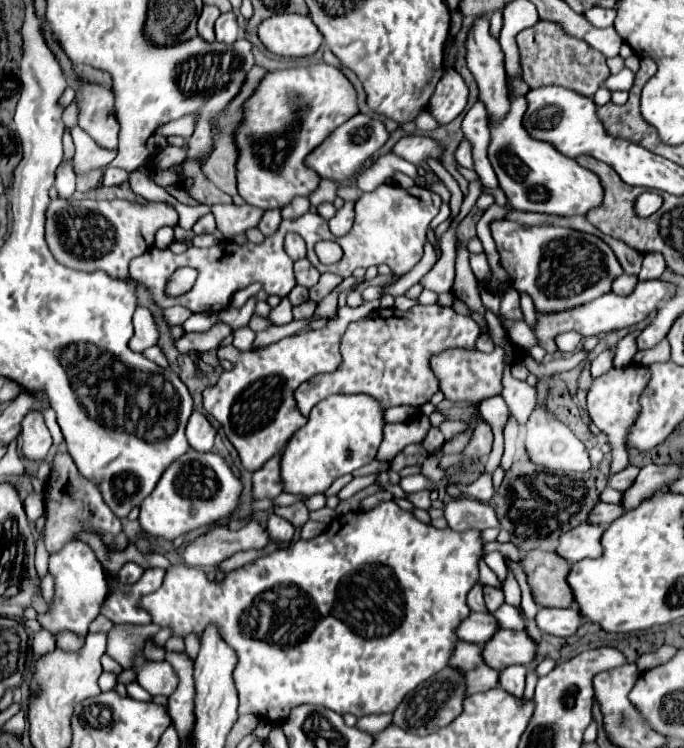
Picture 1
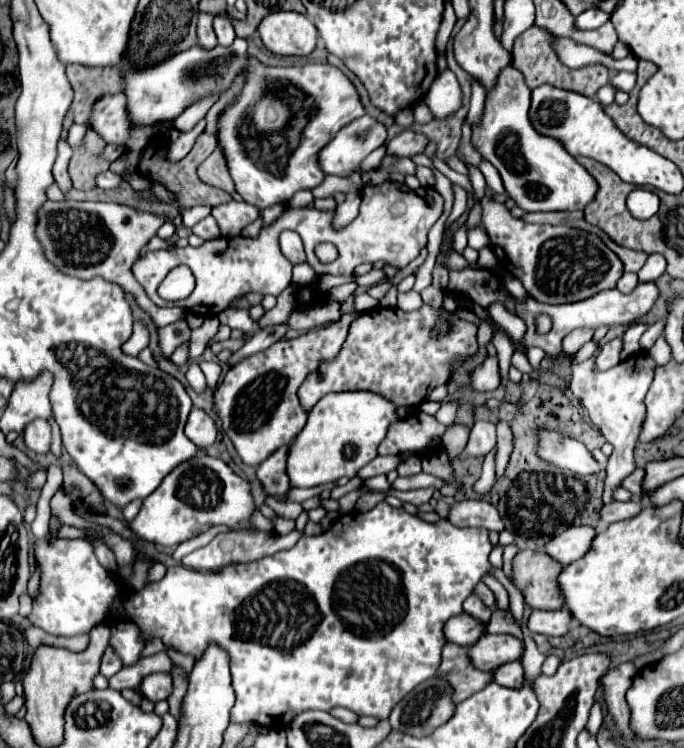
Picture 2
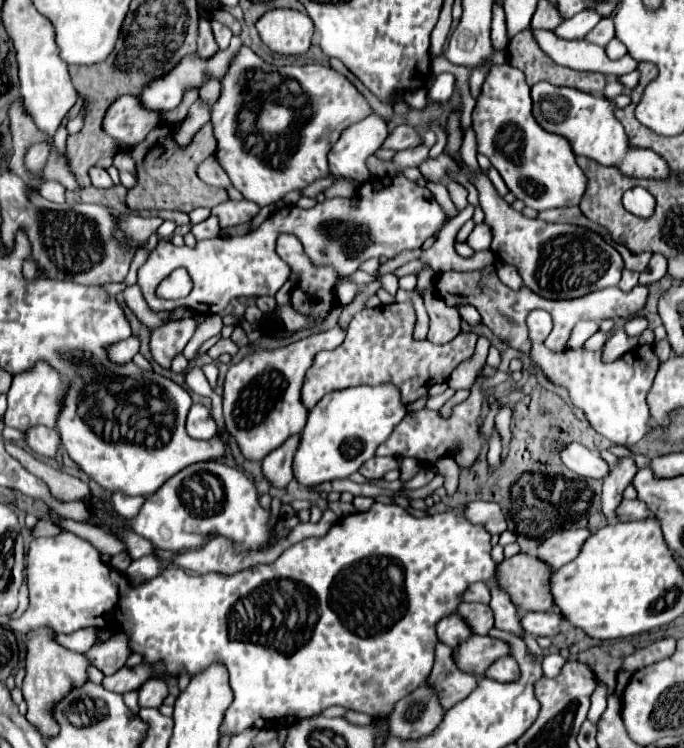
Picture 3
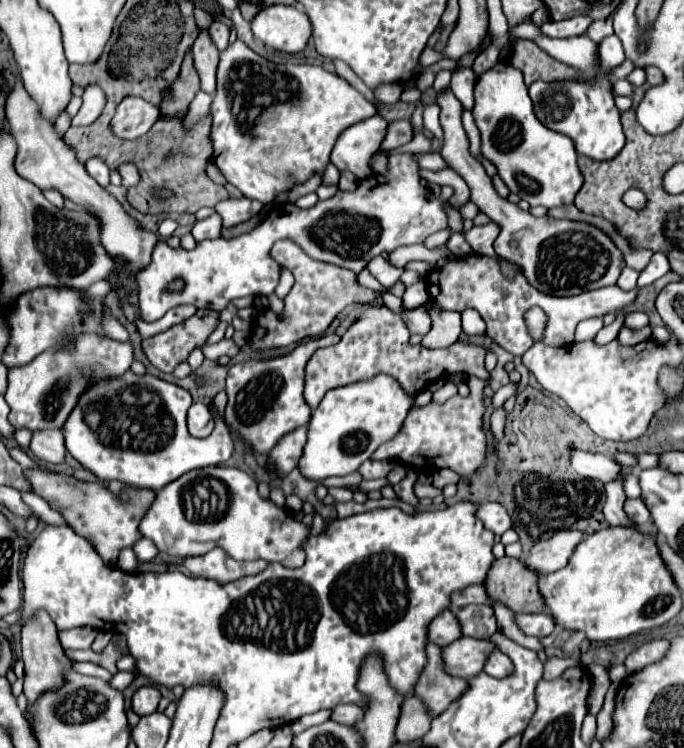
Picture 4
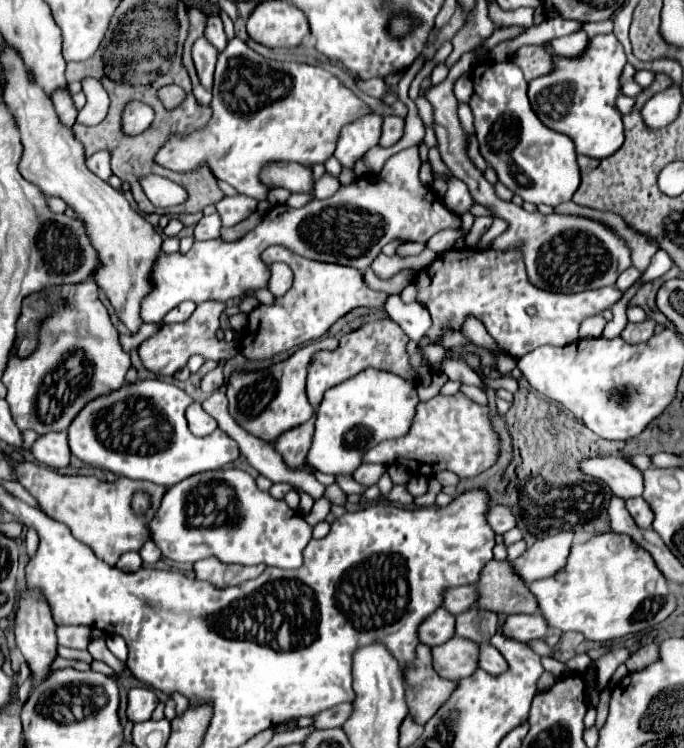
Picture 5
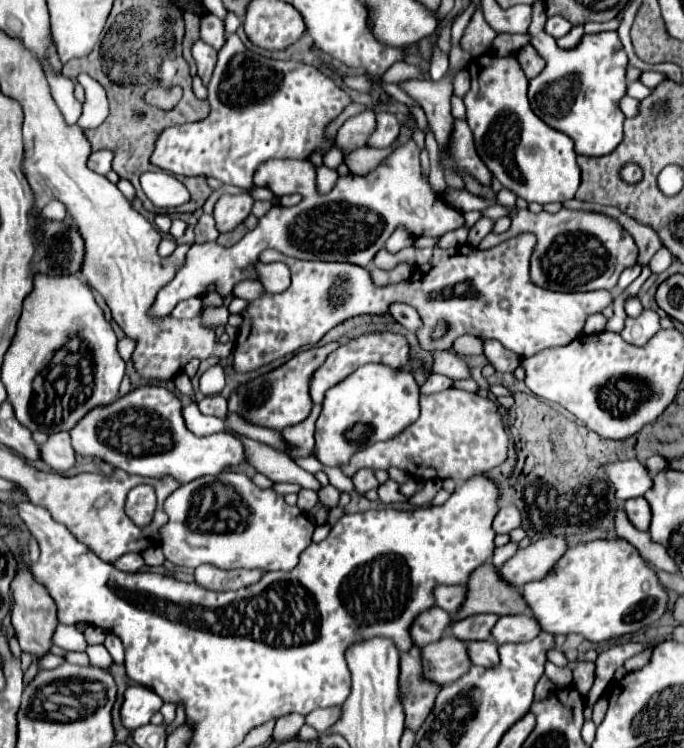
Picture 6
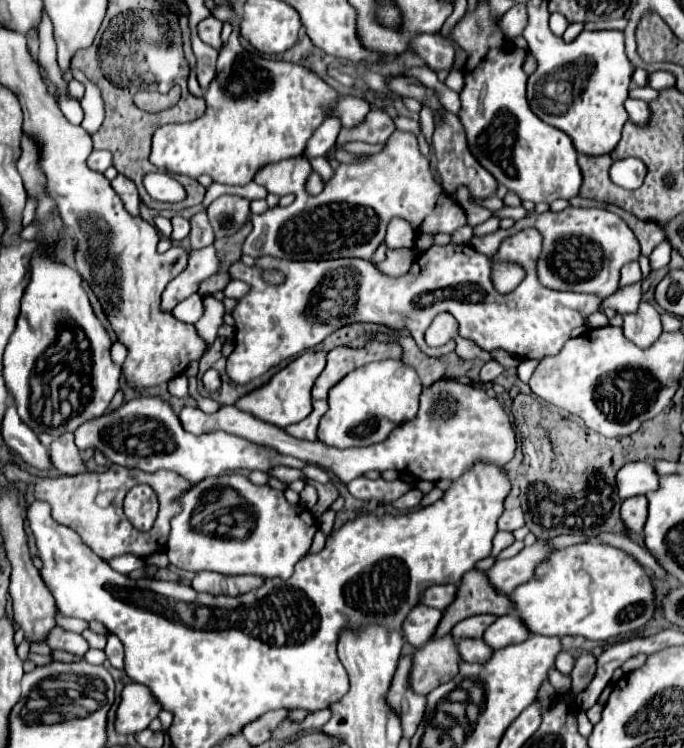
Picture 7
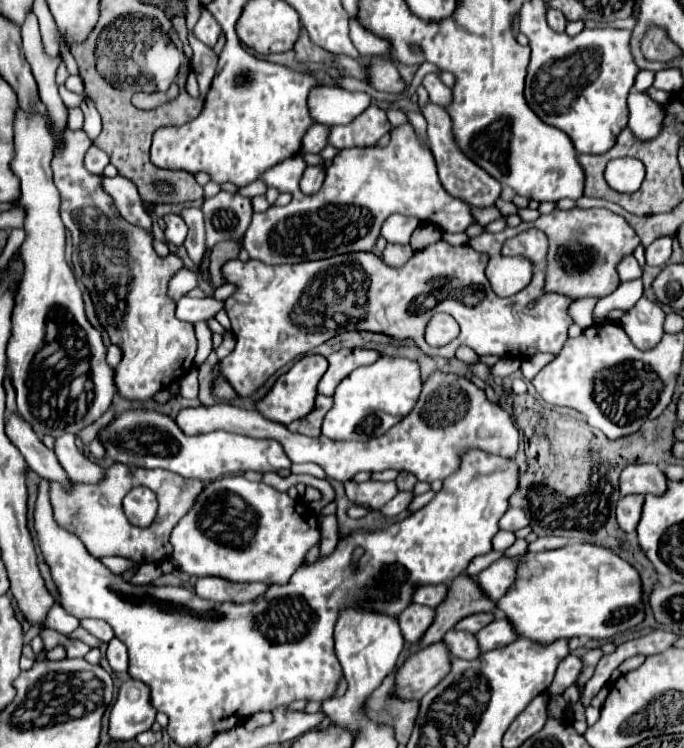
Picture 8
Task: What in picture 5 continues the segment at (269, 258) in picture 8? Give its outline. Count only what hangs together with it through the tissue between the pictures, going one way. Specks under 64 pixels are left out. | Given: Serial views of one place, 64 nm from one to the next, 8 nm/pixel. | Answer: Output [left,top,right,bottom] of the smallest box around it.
[142,148,460,322]

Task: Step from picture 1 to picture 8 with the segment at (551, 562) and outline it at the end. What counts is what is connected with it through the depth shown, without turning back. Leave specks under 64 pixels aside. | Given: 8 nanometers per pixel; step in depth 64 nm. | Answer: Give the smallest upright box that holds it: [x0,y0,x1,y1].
[420,574,498,646]

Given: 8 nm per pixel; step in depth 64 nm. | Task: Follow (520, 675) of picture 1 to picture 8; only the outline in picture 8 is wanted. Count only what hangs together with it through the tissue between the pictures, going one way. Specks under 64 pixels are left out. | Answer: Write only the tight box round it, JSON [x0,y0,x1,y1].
[444,630,482,660]

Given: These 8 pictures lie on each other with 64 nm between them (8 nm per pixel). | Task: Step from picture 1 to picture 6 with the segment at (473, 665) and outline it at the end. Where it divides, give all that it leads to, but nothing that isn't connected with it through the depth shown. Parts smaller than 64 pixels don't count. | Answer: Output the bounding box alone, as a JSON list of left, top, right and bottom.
[400,646,442,730]

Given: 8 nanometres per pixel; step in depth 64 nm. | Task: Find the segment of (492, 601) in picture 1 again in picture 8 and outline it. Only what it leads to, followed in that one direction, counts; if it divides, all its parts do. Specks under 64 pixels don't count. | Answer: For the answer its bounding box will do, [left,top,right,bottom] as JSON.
[414,584,448,606]

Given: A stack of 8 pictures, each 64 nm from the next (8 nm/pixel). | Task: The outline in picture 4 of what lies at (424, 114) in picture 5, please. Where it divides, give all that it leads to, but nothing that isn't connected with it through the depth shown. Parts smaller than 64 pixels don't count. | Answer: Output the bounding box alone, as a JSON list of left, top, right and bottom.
[423,104,443,143]

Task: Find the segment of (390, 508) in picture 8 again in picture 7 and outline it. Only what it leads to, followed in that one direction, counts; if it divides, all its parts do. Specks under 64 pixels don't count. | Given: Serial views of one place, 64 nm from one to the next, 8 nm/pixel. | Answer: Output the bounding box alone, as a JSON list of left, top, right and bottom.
[394,488,424,508]

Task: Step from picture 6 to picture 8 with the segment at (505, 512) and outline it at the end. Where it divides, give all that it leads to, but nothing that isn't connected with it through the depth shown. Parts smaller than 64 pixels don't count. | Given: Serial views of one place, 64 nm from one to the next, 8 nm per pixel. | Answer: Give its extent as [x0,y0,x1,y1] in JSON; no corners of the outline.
[500,508,528,532]

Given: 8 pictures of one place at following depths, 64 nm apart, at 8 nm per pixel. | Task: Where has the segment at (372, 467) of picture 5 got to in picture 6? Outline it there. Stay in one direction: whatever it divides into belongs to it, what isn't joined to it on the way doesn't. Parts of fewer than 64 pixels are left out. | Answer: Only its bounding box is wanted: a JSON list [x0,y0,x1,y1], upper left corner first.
[352,468,378,494]

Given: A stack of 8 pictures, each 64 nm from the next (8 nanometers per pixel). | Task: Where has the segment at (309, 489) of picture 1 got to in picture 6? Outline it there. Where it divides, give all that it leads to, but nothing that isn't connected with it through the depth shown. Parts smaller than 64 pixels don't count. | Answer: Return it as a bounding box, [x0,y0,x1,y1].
[314,364,420,468]

